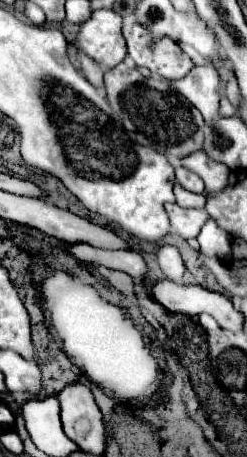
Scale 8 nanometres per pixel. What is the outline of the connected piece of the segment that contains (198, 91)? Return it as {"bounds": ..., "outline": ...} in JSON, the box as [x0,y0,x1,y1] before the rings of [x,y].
{"bounds":[171,65,221,125],"outline":[[[211,65],[193,67],[187,77],[171,85],[203,113],[207,125],[213,125],[215,119],[221,117],[219,115],[219,101],[221,101],[219,73]]]}

